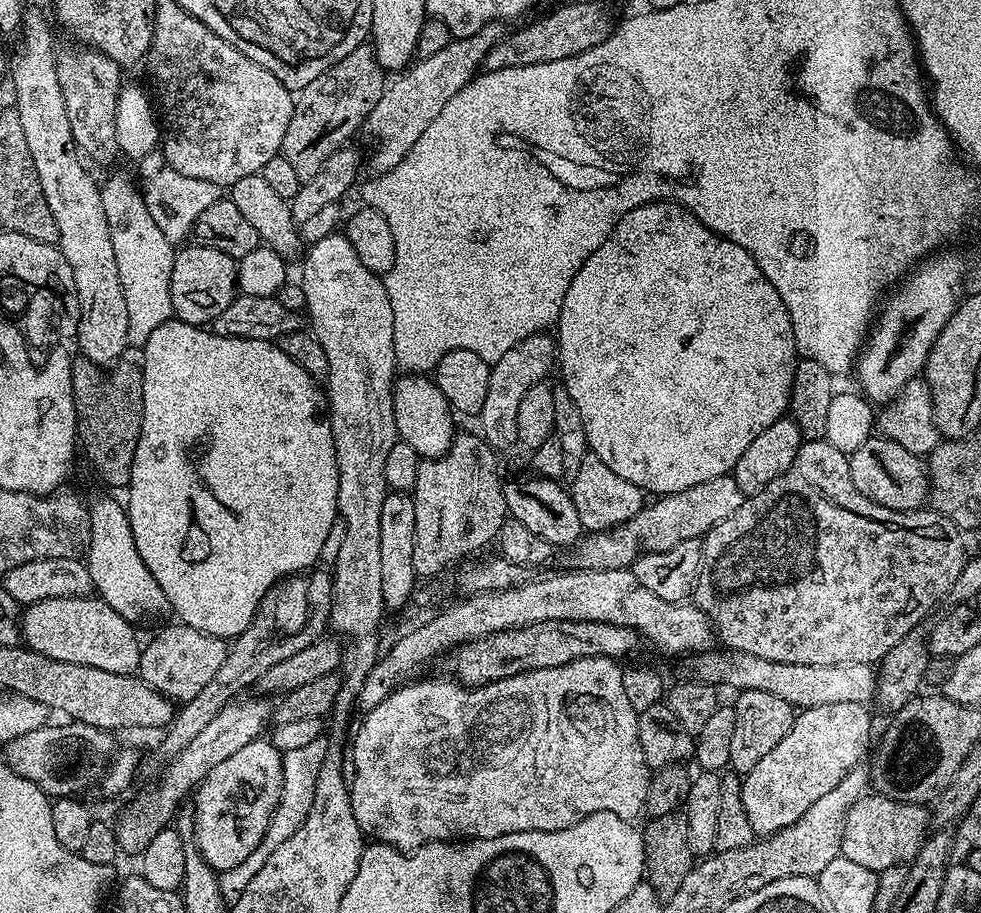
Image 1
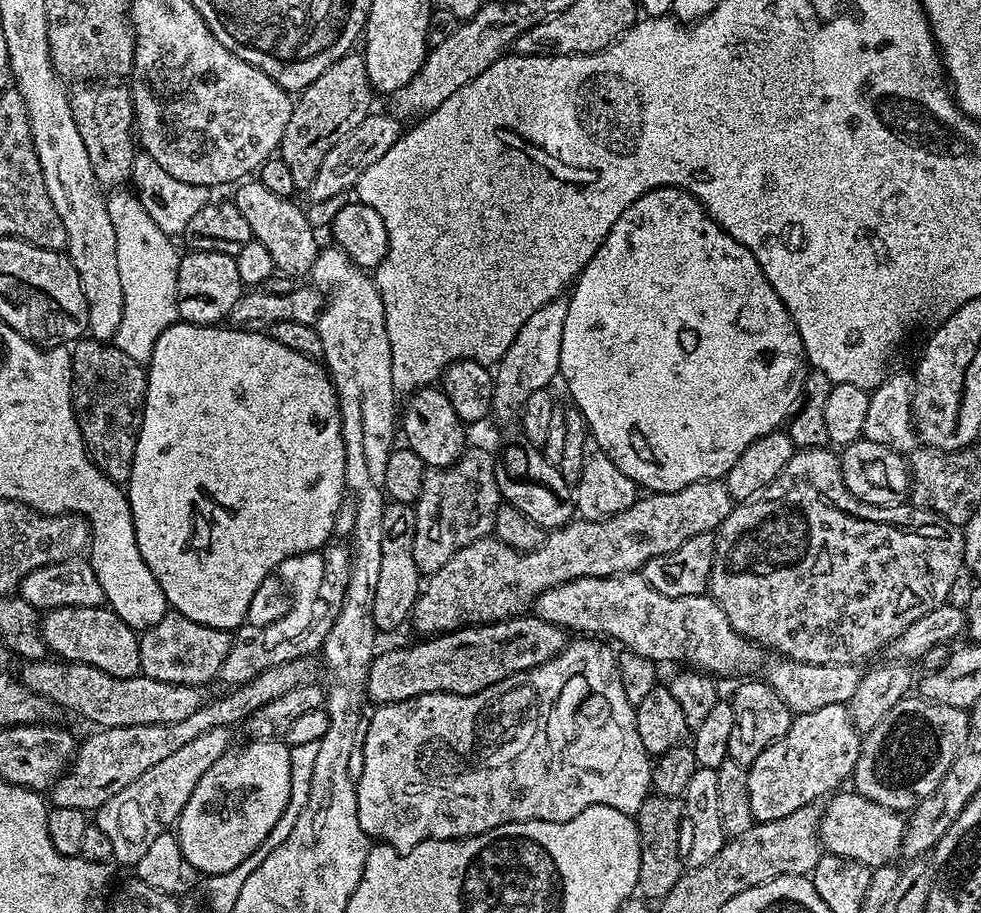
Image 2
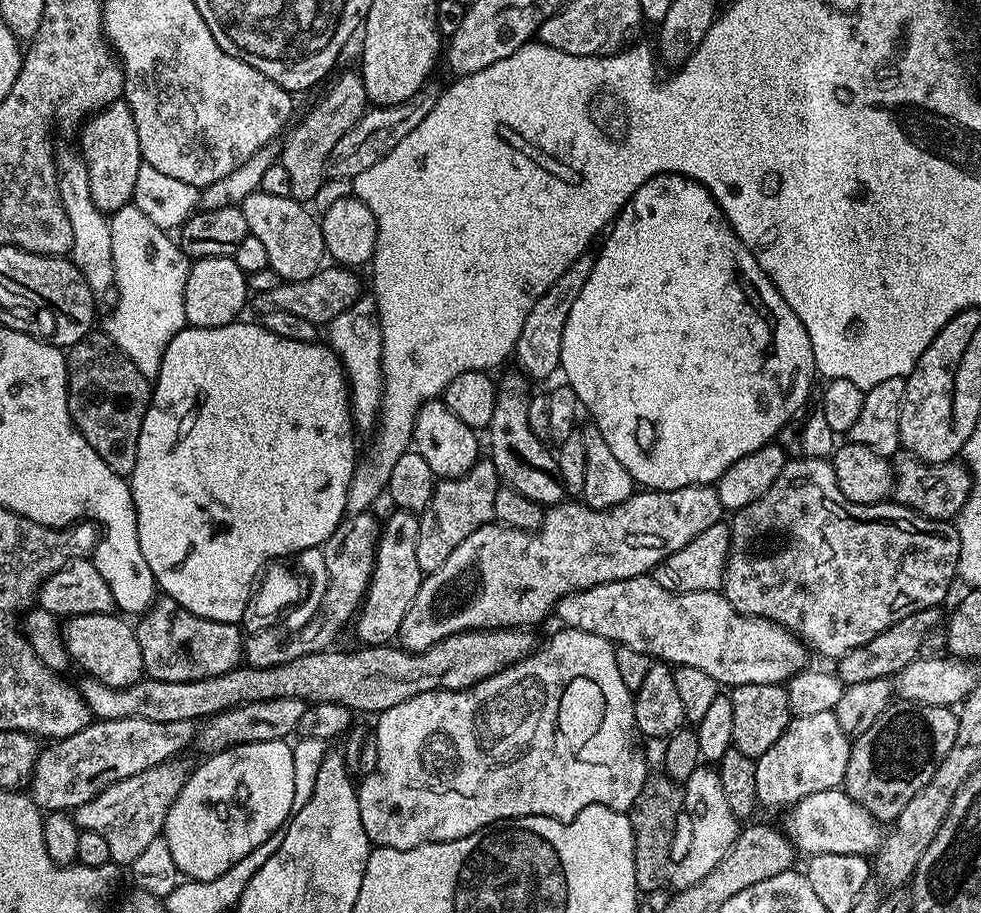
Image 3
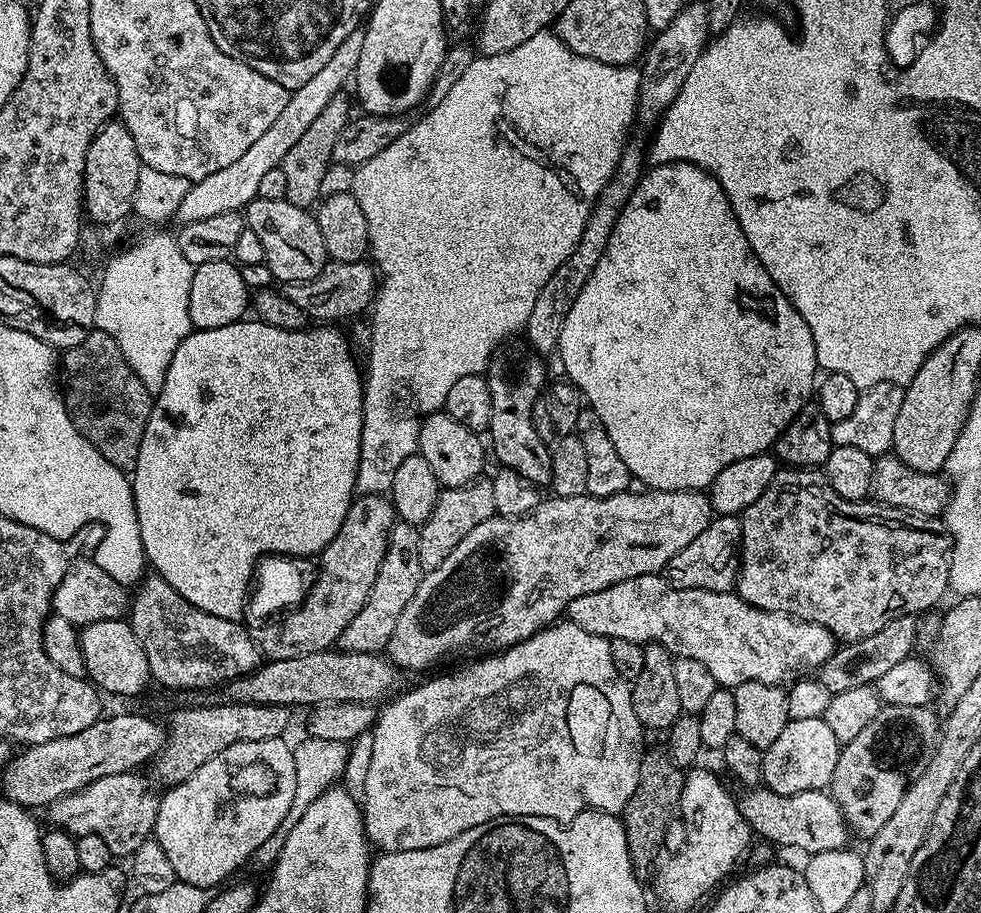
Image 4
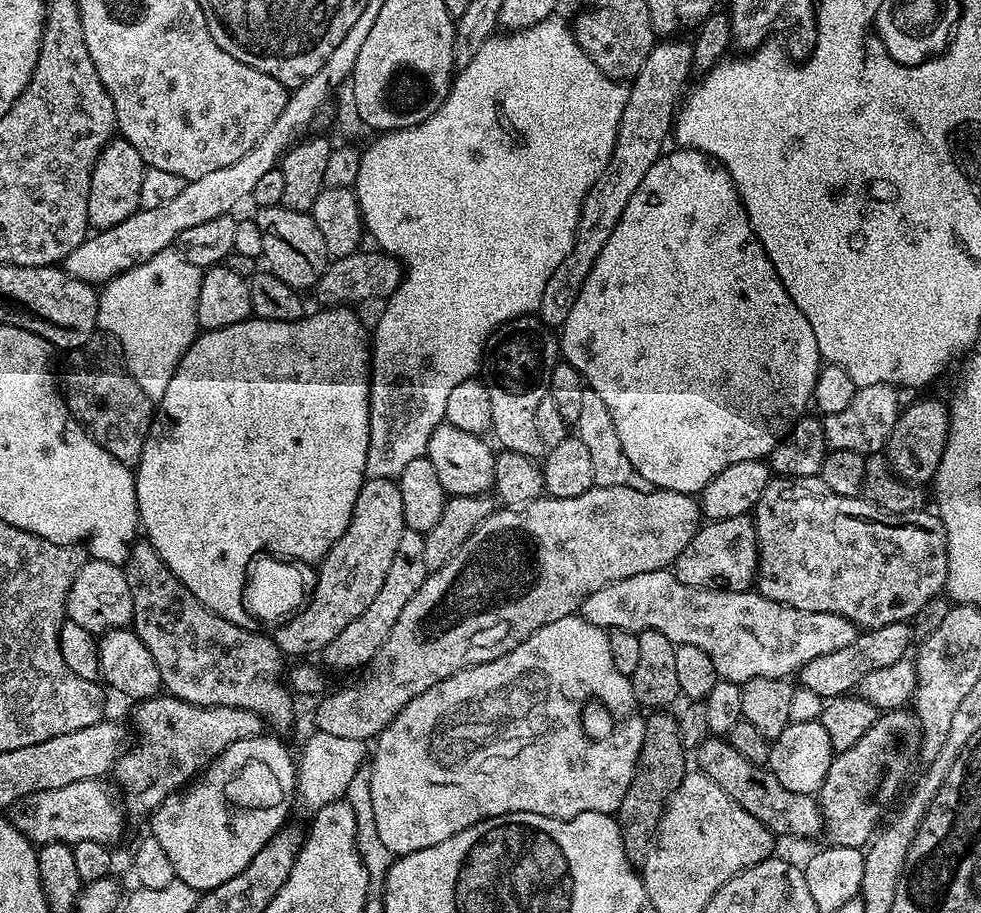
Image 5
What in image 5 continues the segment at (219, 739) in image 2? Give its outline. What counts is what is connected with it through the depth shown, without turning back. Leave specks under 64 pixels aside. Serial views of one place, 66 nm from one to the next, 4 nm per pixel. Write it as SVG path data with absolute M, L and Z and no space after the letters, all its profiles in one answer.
M103 779L83 780L70 782L70 786L58 786L58 790L42 790L30 794L11 809L11 822L36 846L50 842L70 845L78 842L98 842L115 845L115 840L124 832L126 812L117 793L111 787L108 789L104 783Z

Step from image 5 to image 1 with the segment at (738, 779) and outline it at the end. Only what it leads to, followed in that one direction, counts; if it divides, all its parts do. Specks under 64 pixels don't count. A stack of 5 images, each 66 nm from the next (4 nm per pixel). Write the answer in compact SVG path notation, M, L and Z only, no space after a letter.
M866 794L848 811L844 820L841 853L850 858L850 862L858 862L866 866L866 870L874 870L877 874L895 864L911 862L930 835L928 820L930 824L927 807L903 804L879 794Z

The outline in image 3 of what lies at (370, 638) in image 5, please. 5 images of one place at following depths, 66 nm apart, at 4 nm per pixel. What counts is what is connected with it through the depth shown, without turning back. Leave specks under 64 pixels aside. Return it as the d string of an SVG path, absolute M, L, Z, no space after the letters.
M392 510L388 521L383 521L374 544L374 563L368 577L362 605L354 620L356 636L364 646L391 645L400 635L402 618L414 602L426 573L418 566L419 515L415 512Z

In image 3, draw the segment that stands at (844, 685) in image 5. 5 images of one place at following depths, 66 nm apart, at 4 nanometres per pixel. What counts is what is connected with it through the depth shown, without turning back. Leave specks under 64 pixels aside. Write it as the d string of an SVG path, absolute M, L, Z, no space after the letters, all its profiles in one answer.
M934 607L921 612L909 612L901 620L894 622L886 630L882 630L882 634L870 638L870 642L839 657L834 665L836 675L840 677L840 681L845 686L854 682L874 682L875 680L895 678L907 664L914 662L920 656L920 647L926 634L941 627L940 611L939 607Z

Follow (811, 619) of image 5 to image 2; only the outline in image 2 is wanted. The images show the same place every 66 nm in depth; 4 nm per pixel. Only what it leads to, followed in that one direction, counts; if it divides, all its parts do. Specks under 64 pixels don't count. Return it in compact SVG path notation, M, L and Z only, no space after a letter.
M624 572L621 576L574 578L570 582L562 582L546 590L536 599L534 612L546 622L558 624L569 633L595 634L609 641L617 640L618 643L624 644L620 646L629 652L637 652L657 662L677 660L680 666L695 666L710 674L717 674L716 672L722 676L736 676L739 672L752 674L760 663L761 665L765 663L765 649L754 641L738 635L734 626L730 626L730 618L722 614L720 604L712 599L711 595L670 598L666 594L658 594L658 590L654 590L654 586L650 586L650 582L646 582L643 575L634 572Z

